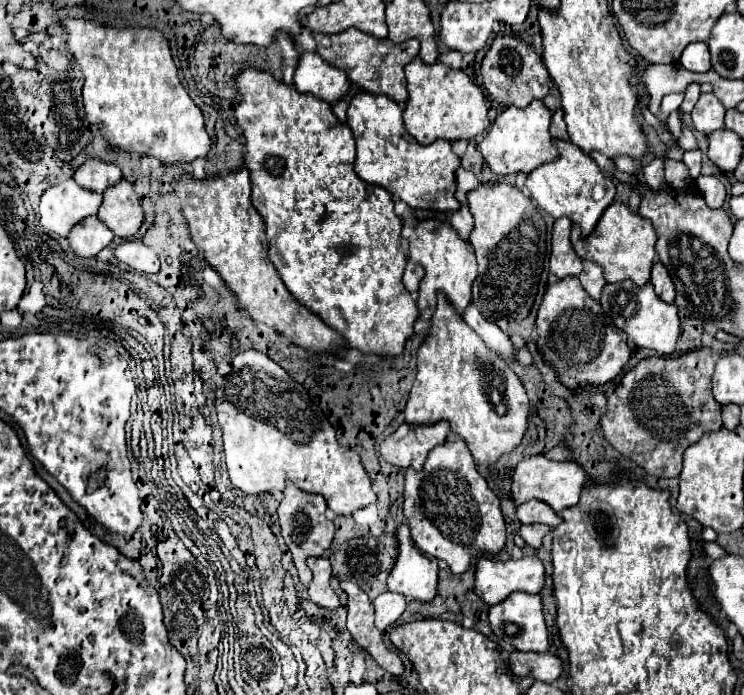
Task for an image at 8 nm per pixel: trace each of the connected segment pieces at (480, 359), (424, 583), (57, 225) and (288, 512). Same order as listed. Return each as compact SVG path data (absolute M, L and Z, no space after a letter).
M438 294L436 312L430 318L430 334L424 338L424 342L418 348L418 372L416 382L410 390L408 402L406 402L406 422L408 424L434 424L440 420L448 420L452 426L452 432L462 436L468 442L468 448L472 452L472 458L478 466L492 466L502 456L512 452L516 446L520 446L522 436L528 428L528 396L514 374L514 370L496 354L492 354L484 342L478 338L478 334L472 332L462 320L462 314L446 300L446 296Z
M408 524L398 526L400 554L388 576L388 590L406 598L430 602L436 596L438 560L416 548Z
M72 178L48 188L40 198L40 224L66 236L74 224L98 212L102 204L102 194L90 192L78 186Z
M290 482L286 484L284 500L278 506L278 518L280 518L280 526L282 526L282 536L284 536L284 542L286 542L288 550L292 552L294 566L296 566L300 582L304 586L308 586L310 580L312 580L312 572L306 566L306 558L324 556L326 550L330 548L332 540L334 540L334 522L326 516L326 508L328 506L326 506L326 500L322 496L302 492L300 488L296 488Z

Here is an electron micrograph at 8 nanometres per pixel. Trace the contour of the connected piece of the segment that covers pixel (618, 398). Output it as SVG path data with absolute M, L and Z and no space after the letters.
M694 348L676 358L652 356L640 360L606 398L608 412L600 416L604 438L648 474L658 478L678 476L682 452L698 442L704 432L722 428L720 404L712 396L714 362L710 348Z

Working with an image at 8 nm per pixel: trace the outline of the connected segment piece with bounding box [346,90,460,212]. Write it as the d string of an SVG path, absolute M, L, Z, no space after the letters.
M356 92L348 104L348 126L356 140L356 174L368 182L386 188L392 196L402 198L412 208L428 210L458 210L454 198L456 180L454 170L460 166L460 158L452 152L446 140L434 140L434 144L418 144L400 120L400 104L388 96L374 96L370 92Z

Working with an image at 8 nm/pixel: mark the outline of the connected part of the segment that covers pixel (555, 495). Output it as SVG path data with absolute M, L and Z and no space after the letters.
M544 454L538 456L530 456L526 460L522 460L516 470L514 470L514 480L512 480L512 498L516 504L522 504L526 500L538 498L544 500L546 504L550 504L550 508L554 508L556 512L576 506L578 498L584 490L588 476L584 472L584 468L580 464L576 464L574 460L564 460L564 462L556 462L546 458Z

